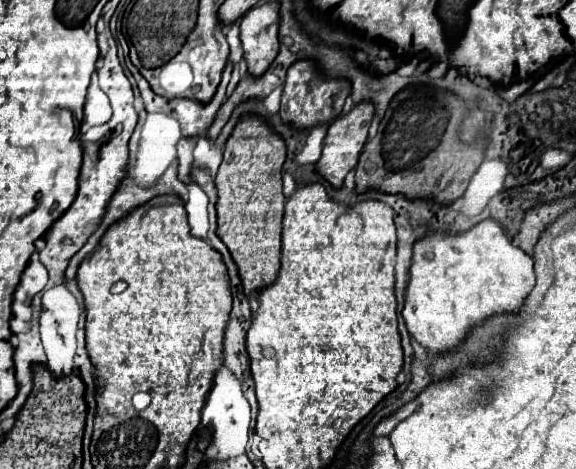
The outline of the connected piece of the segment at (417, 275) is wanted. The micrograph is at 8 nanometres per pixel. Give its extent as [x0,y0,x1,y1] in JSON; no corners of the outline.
[402,219,534,353]

